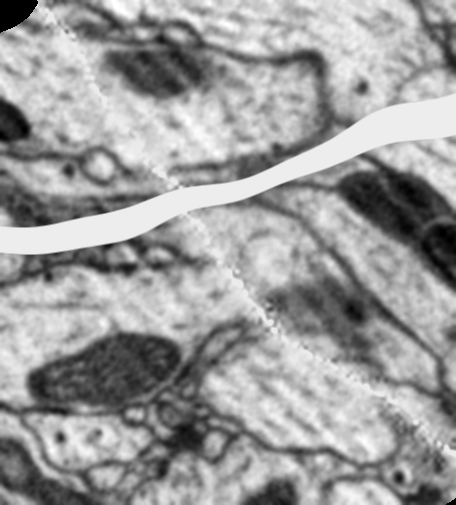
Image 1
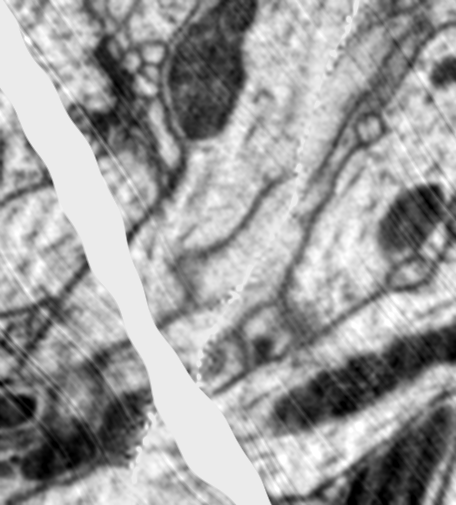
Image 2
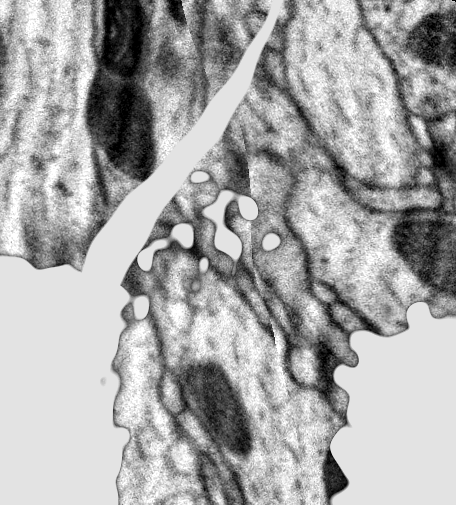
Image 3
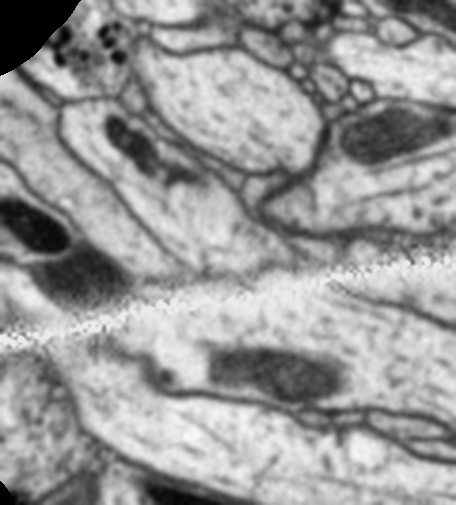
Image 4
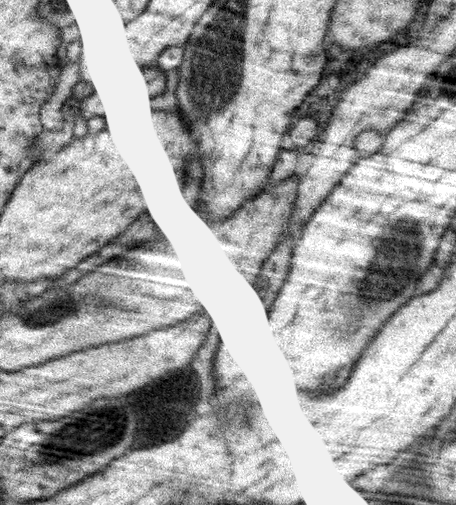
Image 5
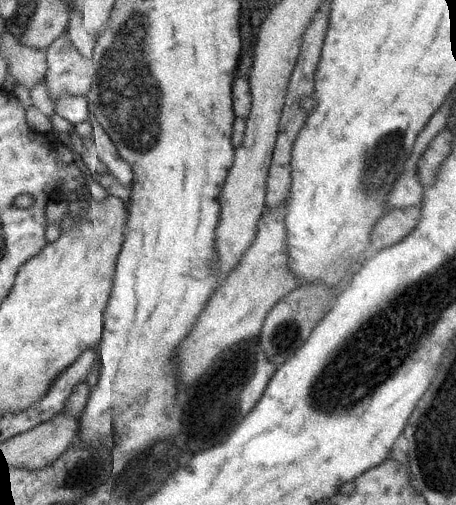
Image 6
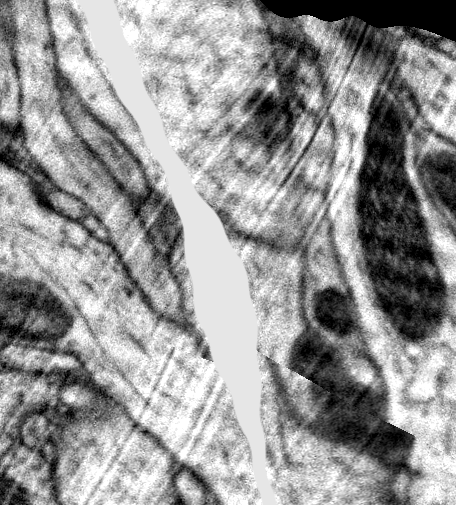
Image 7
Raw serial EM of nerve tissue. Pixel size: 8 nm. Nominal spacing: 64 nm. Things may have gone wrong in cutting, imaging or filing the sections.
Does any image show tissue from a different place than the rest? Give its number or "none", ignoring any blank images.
none

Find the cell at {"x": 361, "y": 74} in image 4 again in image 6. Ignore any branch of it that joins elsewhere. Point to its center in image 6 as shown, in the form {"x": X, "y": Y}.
{"x": 68, "y": 73}

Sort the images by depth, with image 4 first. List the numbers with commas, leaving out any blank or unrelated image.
4, 5, 1, 3, 2, 6, 7

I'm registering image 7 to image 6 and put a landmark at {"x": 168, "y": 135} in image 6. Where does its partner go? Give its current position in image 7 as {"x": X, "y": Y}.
{"x": 78, "y": 301}

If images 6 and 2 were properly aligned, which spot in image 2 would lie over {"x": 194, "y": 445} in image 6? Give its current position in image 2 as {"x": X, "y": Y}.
{"x": 105, "y": 451}

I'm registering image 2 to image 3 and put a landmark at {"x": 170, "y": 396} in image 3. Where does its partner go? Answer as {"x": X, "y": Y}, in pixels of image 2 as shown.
{"x": 418, "y": 275}

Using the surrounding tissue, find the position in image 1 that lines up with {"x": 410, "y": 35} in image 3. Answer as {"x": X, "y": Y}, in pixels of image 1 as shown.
{"x": 293, "y": 484}

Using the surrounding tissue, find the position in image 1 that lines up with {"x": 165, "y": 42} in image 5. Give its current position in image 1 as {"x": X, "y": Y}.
{"x": 129, "y": 424}

